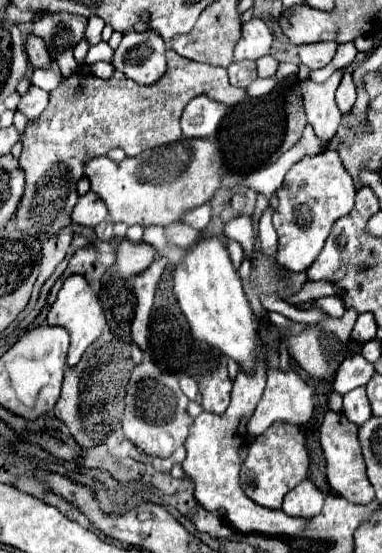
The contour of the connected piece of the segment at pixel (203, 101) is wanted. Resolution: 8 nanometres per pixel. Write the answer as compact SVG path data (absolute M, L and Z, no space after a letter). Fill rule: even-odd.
M205 95L191 99L181 117L183 137L215 137L225 109L227 107L223 103L217 103Z

